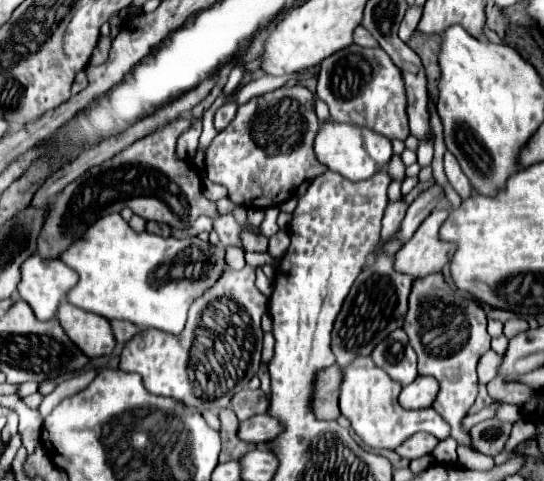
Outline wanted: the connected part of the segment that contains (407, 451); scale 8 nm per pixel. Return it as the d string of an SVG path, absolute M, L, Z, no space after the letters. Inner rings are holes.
M418 432L418 434L414 434L412 438L408 438L408 440L396 450L396 454L400 454L402 458L408 458L408 460L414 460L414 458L420 458L420 456L430 454L430 452L436 448L438 442L440 442L440 440L434 438L432 434Z

